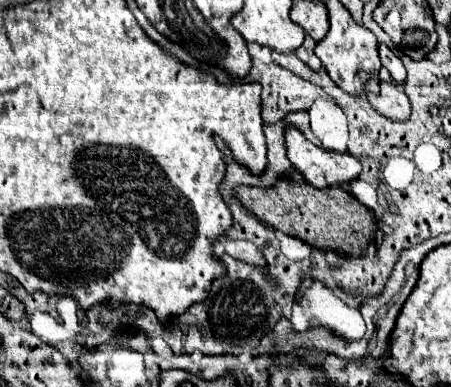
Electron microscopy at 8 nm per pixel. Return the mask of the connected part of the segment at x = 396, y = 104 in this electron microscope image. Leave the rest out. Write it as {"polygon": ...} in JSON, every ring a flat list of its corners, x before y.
{"polygon":[[380,82,380,94,378,96,368,96,368,102,378,110,382,116,388,116,392,120,408,120,410,118,410,100,392,82]]}

